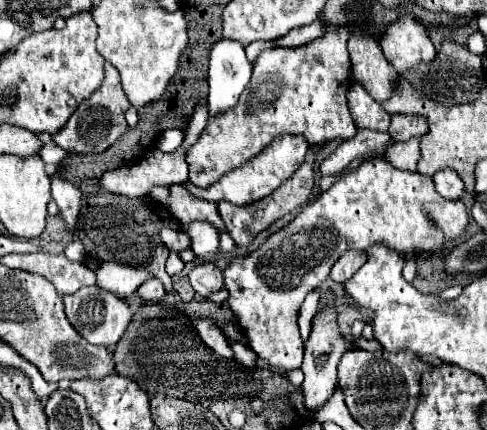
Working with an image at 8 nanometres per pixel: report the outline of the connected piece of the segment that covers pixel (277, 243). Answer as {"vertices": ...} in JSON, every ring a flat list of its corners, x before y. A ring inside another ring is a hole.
{"vertices":[[384,158,366,160,356,170,342,174,330,190,326,190,312,204,308,204,286,228,272,234,256,252,246,258,236,258,226,266,224,288,230,290,228,304,234,310,240,326,244,328,252,350,264,362,286,372,296,370,300,368,304,354,304,342,300,338,296,314,304,302,304,296,328,278,330,268,346,250,366,252,376,244,384,244,386,248,396,250,404,258,416,254,418,276,422,280,430,280,434,276,436,252,444,246,444,242,458,238,468,228,468,218,470,214,464,202,440,196,430,176,398,170]]}

